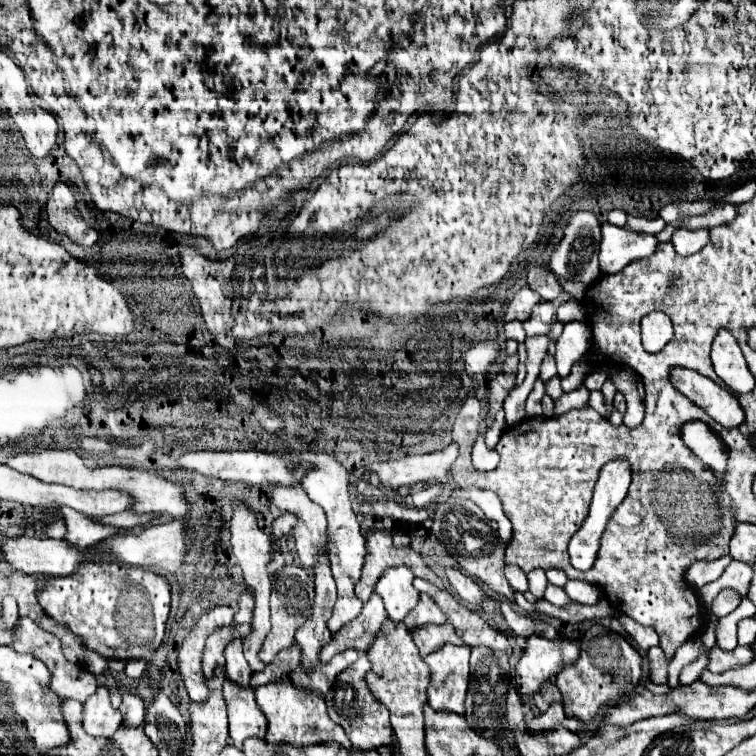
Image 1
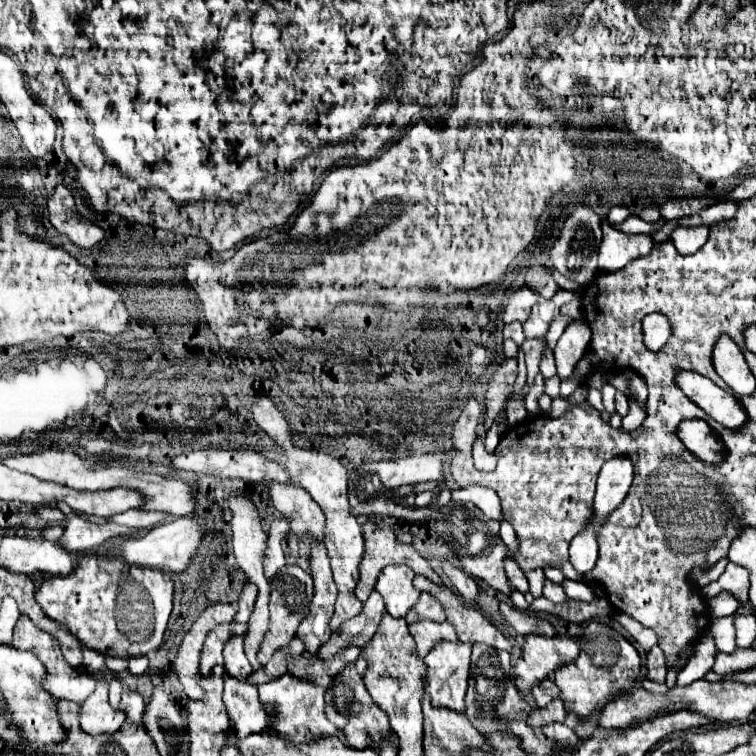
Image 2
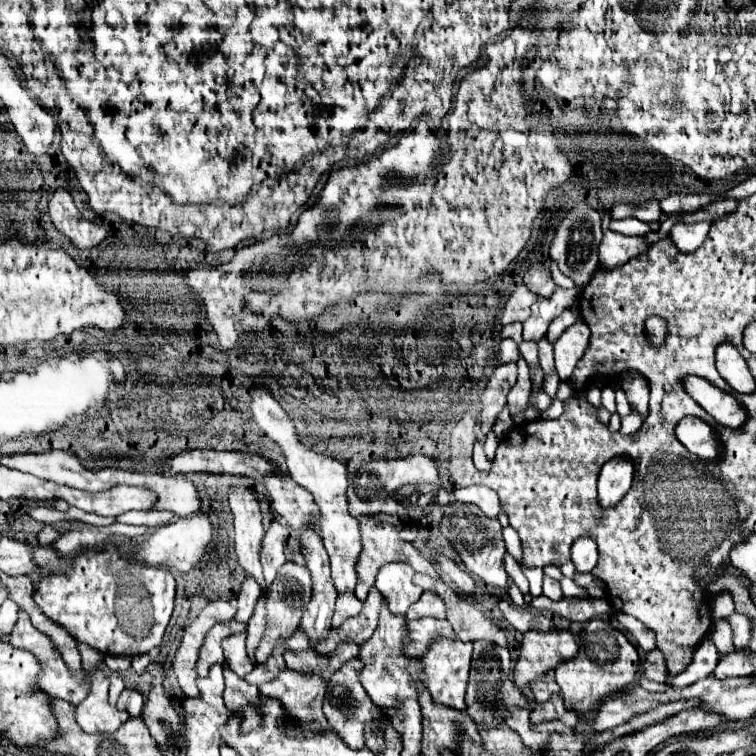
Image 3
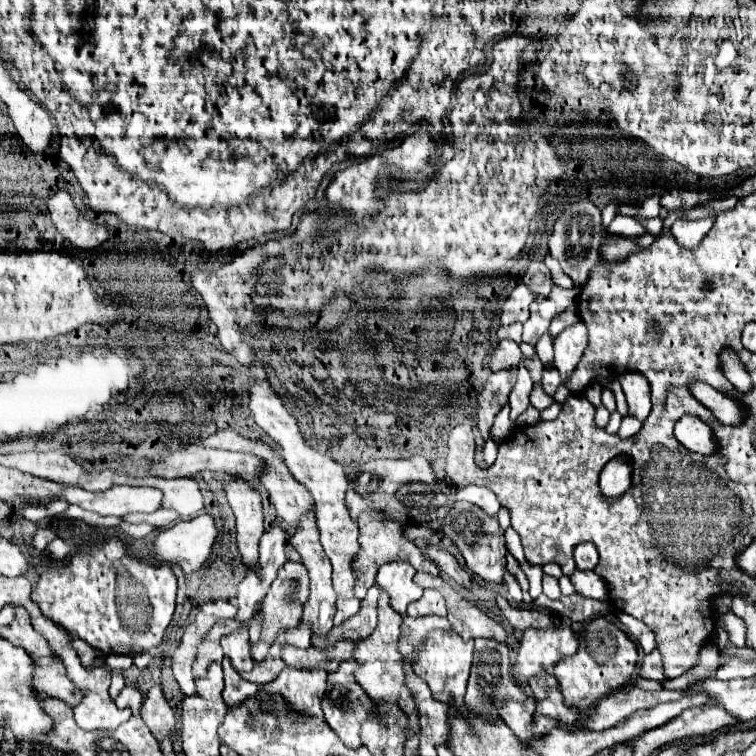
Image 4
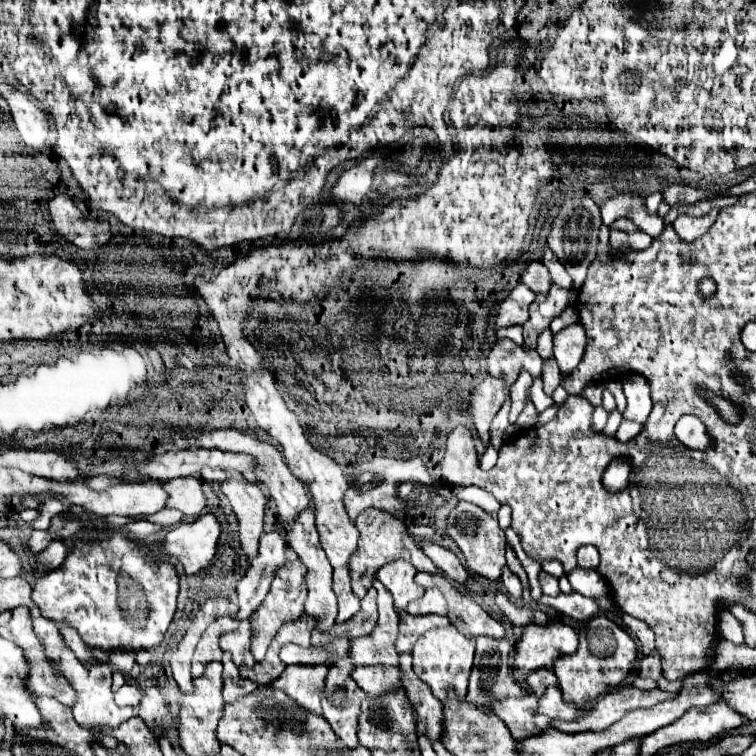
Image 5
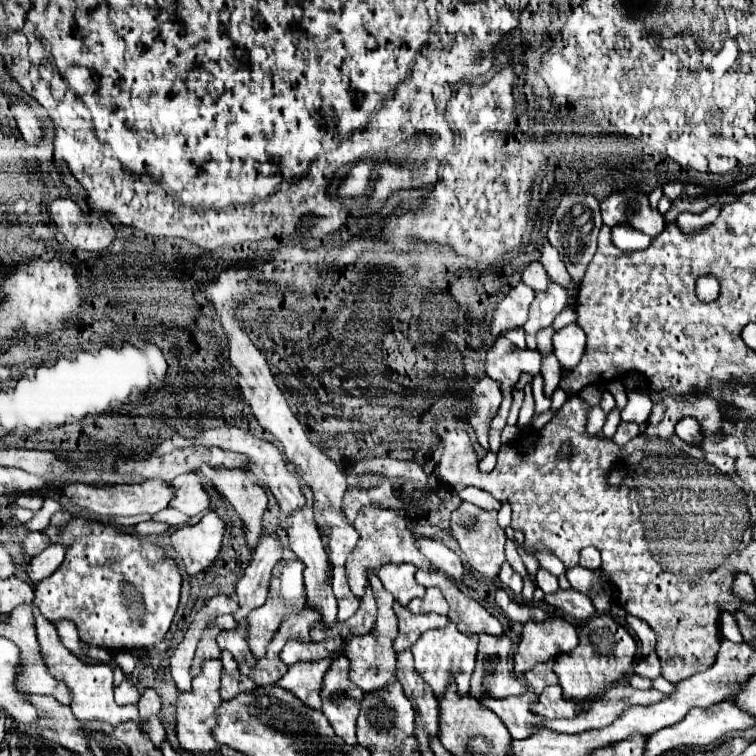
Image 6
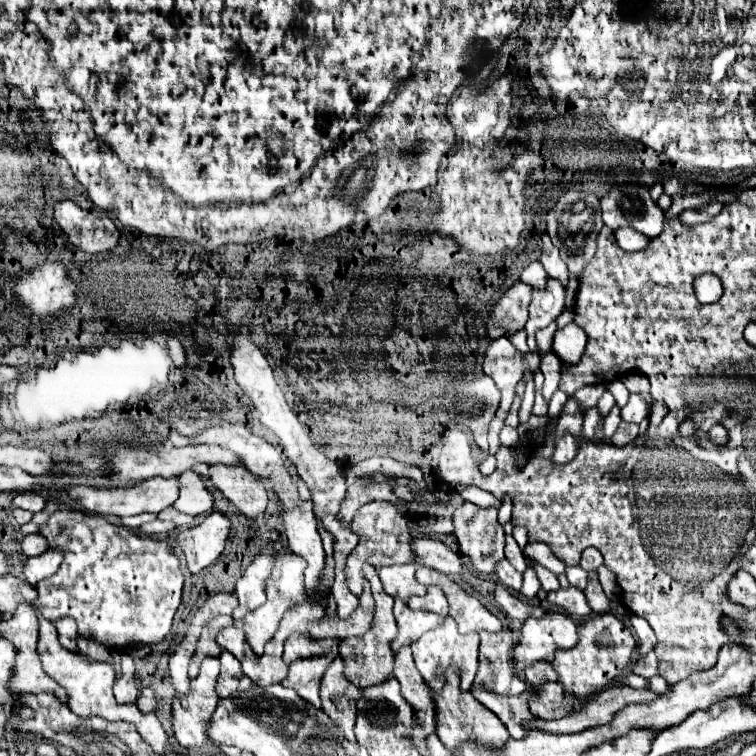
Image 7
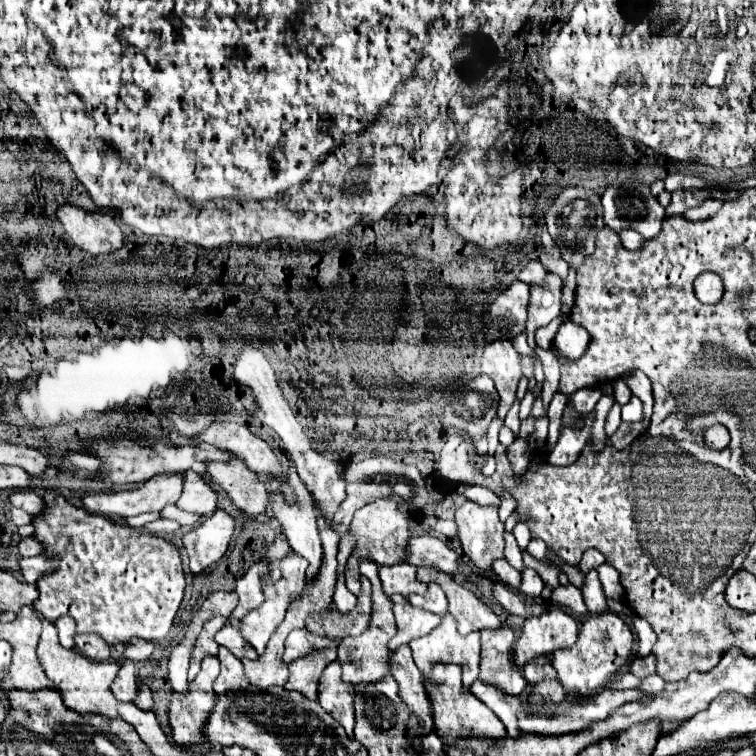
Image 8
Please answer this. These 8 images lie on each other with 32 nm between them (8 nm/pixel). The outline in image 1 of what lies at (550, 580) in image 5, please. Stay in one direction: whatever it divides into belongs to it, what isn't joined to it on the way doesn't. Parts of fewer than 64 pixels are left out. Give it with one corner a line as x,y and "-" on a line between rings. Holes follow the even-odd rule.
548,584
546,592
544,592
544,600
548,600
554,606
564,606
564,604
572,604
570,596
564,592
564,588
556,588
552,584

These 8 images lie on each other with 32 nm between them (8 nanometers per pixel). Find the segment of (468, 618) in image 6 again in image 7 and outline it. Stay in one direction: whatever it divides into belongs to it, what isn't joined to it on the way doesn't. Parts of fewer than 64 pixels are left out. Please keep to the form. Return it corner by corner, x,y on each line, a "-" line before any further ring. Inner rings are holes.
418,568
416,580
424,586
438,586
442,588
448,604
450,604
450,616
456,620
460,634
470,632
500,632
502,622
490,614
474,596
466,594
452,578
448,578
442,572
436,572
432,568

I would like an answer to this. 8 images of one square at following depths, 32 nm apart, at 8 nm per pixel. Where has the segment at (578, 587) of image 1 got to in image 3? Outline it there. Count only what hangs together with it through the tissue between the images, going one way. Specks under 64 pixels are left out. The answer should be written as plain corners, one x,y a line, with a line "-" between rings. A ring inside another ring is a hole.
562,578
562,580
560,580
560,586
562,586
562,592
564,592
566,598
588,598
586,590
580,588
580,586
578,586
574,580
570,580
570,578

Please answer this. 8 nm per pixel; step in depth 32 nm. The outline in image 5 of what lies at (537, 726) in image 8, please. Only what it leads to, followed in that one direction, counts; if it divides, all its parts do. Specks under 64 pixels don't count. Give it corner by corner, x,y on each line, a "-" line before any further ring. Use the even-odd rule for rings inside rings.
630,684
610,690
608,694
600,696
596,700
596,706
592,706
590,712
584,712
580,720
564,722
554,720
552,726
562,732
584,732
584,730
602,730
620,720
626,712
632,712
636,708
652,708
658,702
676,698
676,694
668,694
662,690
638,690

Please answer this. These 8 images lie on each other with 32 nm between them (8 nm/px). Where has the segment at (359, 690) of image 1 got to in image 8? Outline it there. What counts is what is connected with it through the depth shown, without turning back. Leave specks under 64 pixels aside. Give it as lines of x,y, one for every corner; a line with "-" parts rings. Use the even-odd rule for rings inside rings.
334,660
326,666
320,686
318,686
318,698
320,706
346,730
346,736
352,740
352,728
354,728
354,698
356,690
352,684
344,682
340,676
342,668
340,662

